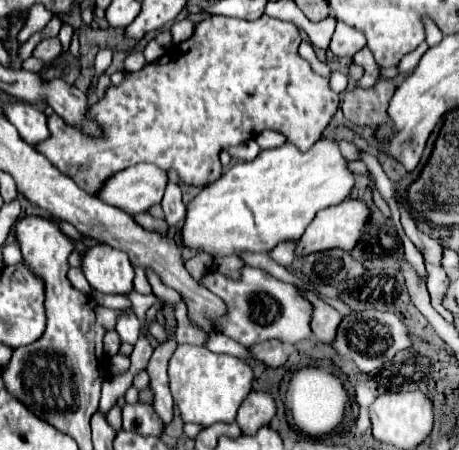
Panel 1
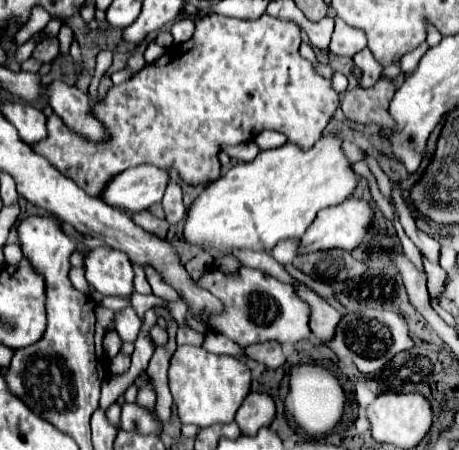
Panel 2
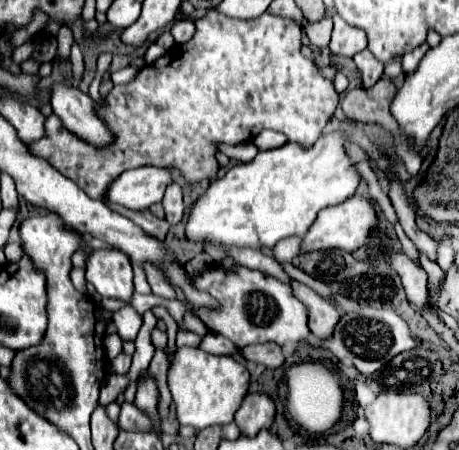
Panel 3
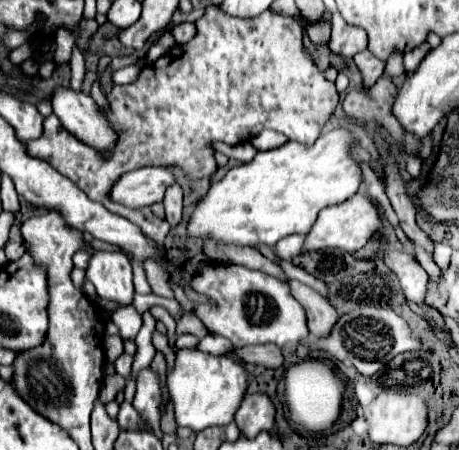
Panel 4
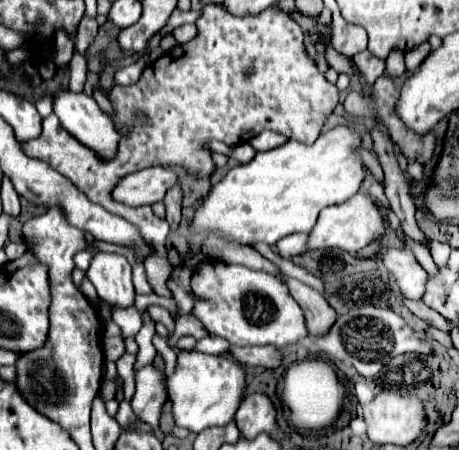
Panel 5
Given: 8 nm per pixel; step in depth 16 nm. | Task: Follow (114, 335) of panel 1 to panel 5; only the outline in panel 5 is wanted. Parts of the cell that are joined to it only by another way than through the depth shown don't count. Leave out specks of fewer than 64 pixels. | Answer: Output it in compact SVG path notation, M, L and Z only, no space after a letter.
M107 338L104 340L104 356L107 360L116 362L124 354L123 338Z

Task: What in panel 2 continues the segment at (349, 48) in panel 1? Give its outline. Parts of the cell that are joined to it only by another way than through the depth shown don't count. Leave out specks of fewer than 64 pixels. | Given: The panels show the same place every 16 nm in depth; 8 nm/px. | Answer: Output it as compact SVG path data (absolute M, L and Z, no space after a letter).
M334 16L334 32L332 32L332 42L330 42L330 52L336 56L354 56L356 52L366 48L366 36L358 28L352 28L344 24L338 16Z

